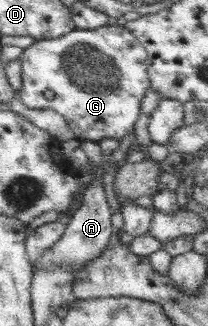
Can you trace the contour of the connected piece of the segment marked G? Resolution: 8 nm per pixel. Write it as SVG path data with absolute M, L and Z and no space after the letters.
M106 25L96 30L84 30L77 28L75 31L67 33L62 37L50 38L43 40L35 40L35 42L28 46L20 57L22 65L22 87L18 91L18 95L22 102L24 102L30 109L53 109L64 116L64 119L70 124L72 131L77 135L79 141L88 140L99 142L101 139L112 138L122 141L128 133L133 133L138 119L140 119L142 100L150 91L151 80L149 77L149 67L151 59L145 46L138 41L135 34L130 32L125 26L120 25Z

